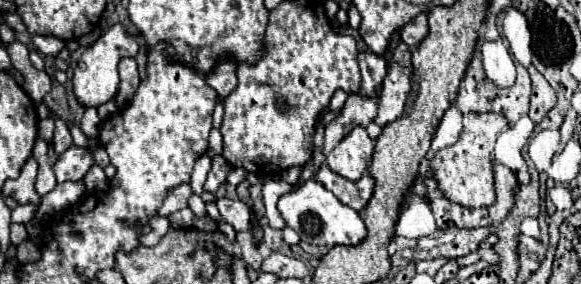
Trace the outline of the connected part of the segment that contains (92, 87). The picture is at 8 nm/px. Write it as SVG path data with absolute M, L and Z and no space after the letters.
M122 24L112 26L104 36L100 36L90 48L86 48L86 52L82 54L74 76L72 76L72 84L74 84L74 96L76 100L84 106L84 108L98 108L100 104L112 100L118 92L118 62L124 56L134 58L138 54L138 42L134 36L126 34L126 30L122 28Z

